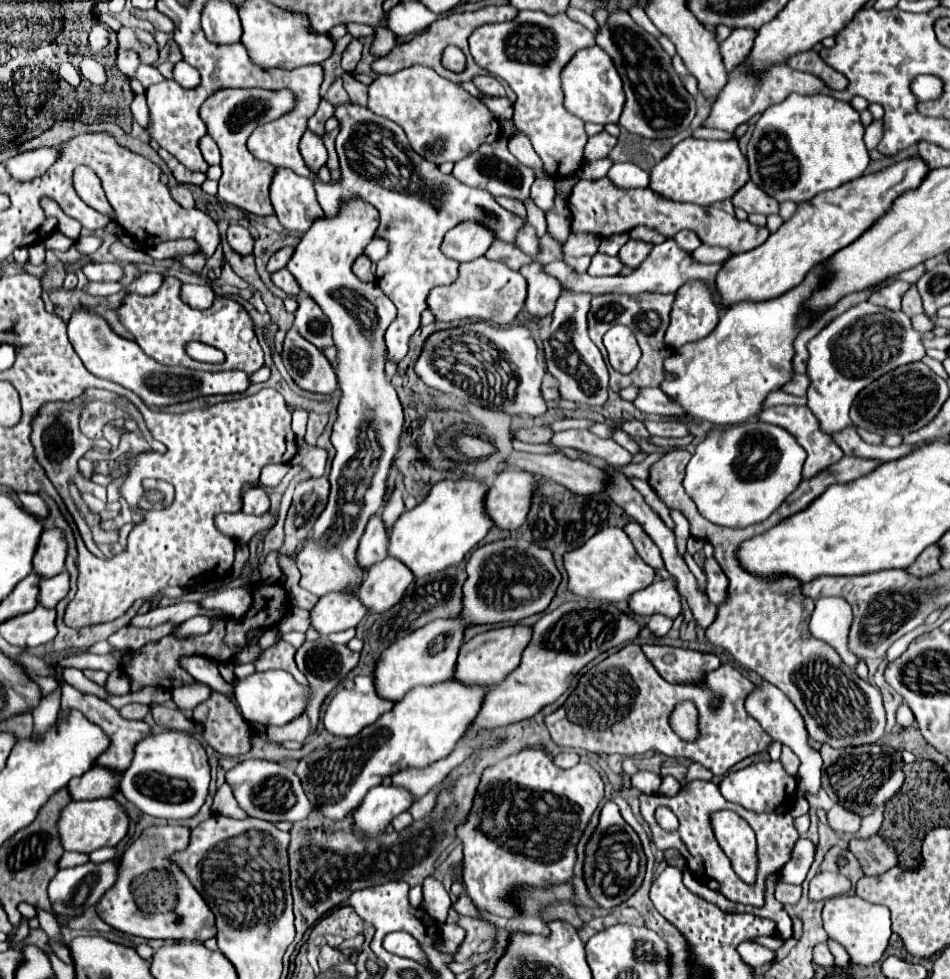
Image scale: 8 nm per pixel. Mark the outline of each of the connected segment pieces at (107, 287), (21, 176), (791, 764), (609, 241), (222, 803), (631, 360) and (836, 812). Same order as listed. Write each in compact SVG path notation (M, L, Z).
M87 283L85 285L85 291L91 295L113 295L121 289L123 285L117 285L117 283Z
M43 147L43 149L35 149L35 151L27 151L27 153L9 157L7 161L3 161L3 165L7 167L13 179L27 181L27 179L33 179L45 173L49 165L53 165L53 159L57 159L57 155L59 155L57 149Z
M782 747L780 761L787 773L792 776L797 774L798 768L800 766L800 760L789 747Z
M609 235L607 239L603 239L601 241L601 245L599 245L599 251L601 253L607 253L607 255L617 255L619 253L619 249L627 243L627 239L629 239L629 235Z
M225 782L225 785L221 785L213 797L213 811L215 813L221 813L221 815L227 815L227 817L237 817L237 819L245 819L249 817L237 803L229 783Z
M613 325L607 335L603 337L603 343L609 353L609 363L619 373L631 373L641 357L641 349L637 345L637 339L629 327Z
M833 805L833 807L827 811L827 821L829 821L829 827L835 829L835 831L855 833L855 831L859 831L863 817L861 817L861 815L855 815L853 811L847 811L845 807Z

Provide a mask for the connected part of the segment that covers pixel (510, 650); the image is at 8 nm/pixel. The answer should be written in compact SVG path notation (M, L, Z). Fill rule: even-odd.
M507 625L507 627L497 627L475 635L473 639L461 645L461 651L457 657L457 669L451 679L463 685L479 685L489 689L495 687L519 665L521 653L529 643L529 639L531 639L531 627L525 627L525 625Z

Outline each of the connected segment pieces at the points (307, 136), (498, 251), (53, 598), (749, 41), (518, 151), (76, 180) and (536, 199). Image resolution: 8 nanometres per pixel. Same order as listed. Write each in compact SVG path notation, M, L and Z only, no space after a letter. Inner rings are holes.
M305 129L299 147L301 147L301 155L303 155L305 163L307 163L307 165L317 173L319 167L327 161L327 149L325 149L321 137L315 135L313 131Z
M503 241L491 243L491 247L487 249L485 257L493 259L493 261L501 261L501 263L509 265L511 269L519 269L519 267L523 267L523 265L527 265L527 263L533 261L533 257L525 255L517 245L503 243Z
M63 571L51 579L41 579L41 583L39 583L39 605L53 609L67 593L69 593L67 571Z
M733 29L731 35L721 43L719 51L725 61L725 69L731 73L735 67L739 67L745 59L745 55L751 51L755 39L753 29Z
M519 133L517 137L513 137L509 141L509 151L517 157L519 163L523 163L525 167L531 167L535 171L535 177L549 177L545 171L543 171L543 165L541 165L541 159L539 155L533 151L527 135Z
M79 165L79 167L73 171L73 185L75 185L77 195L79 195L87 205L91 205L91 207L97 209L97 211L111 213L111 207L109 207L109 203L107 203L107 199L105 199L101 181L99 181L99 177L95 175L95 171L91 171L91 169L85 167L85 165Z
M536 178L530 189L530 198L545 213L555 205L553 183L553 178Z

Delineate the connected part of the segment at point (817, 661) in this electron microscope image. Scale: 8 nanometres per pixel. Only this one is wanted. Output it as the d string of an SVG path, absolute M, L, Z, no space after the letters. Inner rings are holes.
M683 449L665 453L657 463L651 465L649 485L671 511L677 509L687 517L691 525L691 535L695 539L703 541L707 539L715 547L715 559L729 577L729 601L725 605L719 605L715 621L705 629L705 637L713 645L729 651L735 657L735 661L739 661L743 667L755 671L761 679L779 687L805 719L805 727L811 739L827 743L831 747L855 747L865 743L879 743L881 737L885 735L885 723L887 723L881 693L867 681L859 679L855 671L851 671L841 661L839 653L829 643L815 639L809 633L807 625L815 605L813 599L801 595L797 579L783 577L773 583L765 583L749 575L739 567L735 553L741 541L771 529L785 517L799 513L811 501L815 501L829 485L849 483L853 479L859 479L863 477L863 473L871 473L873 469L883 465L883 461L847 455L829 469L815 475L813 479L801 481L799 487L787 497L787 503L783 503L783 507L779 507L779 511L775 511L775 515L767 519L767 523L757 523L755 527L739 531L739 529L719 527L707 521L703 515L699 515L693 499L683 491L681 485L689 459L691 453Z

